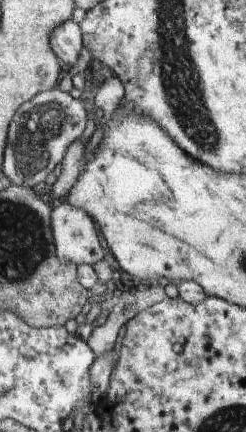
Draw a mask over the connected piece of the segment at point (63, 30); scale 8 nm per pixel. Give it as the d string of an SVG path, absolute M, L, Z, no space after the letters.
M66 21L52 31L52 50L65 66L74 66L82 50L82 33L74 21Z

